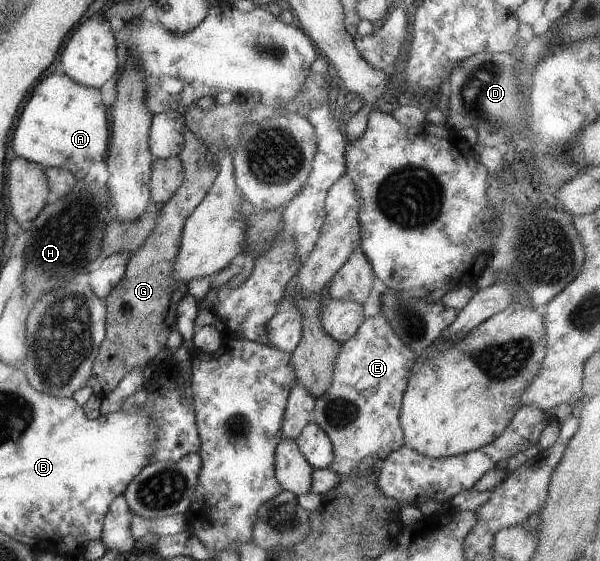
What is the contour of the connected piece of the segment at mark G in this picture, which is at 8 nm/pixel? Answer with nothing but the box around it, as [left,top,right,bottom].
[87,130,218,400]

